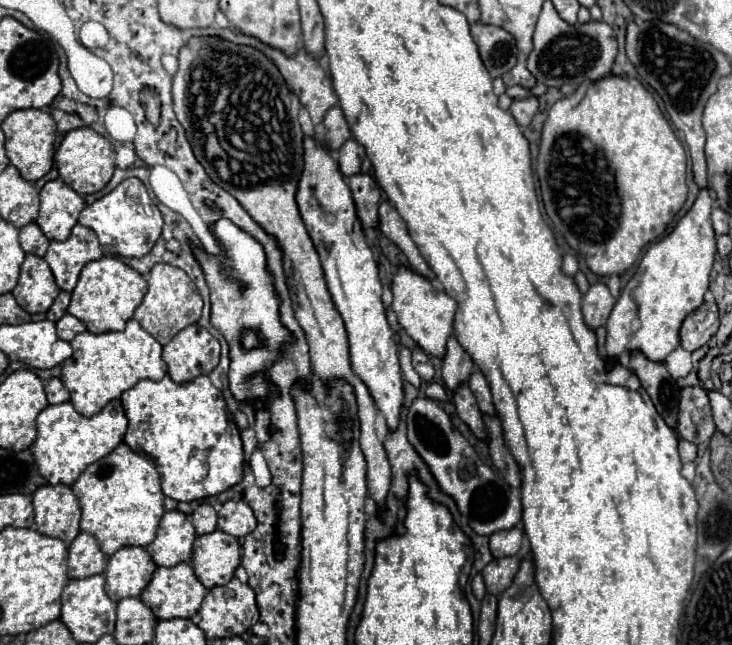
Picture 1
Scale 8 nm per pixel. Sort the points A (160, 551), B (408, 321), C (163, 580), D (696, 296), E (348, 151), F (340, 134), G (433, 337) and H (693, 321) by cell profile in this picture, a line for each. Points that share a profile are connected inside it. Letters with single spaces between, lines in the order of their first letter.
A
B G
C
D
E
F
H

